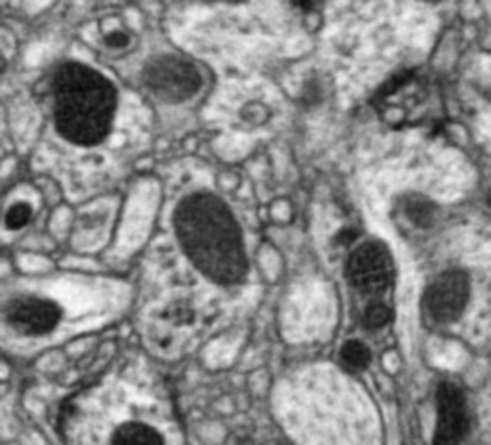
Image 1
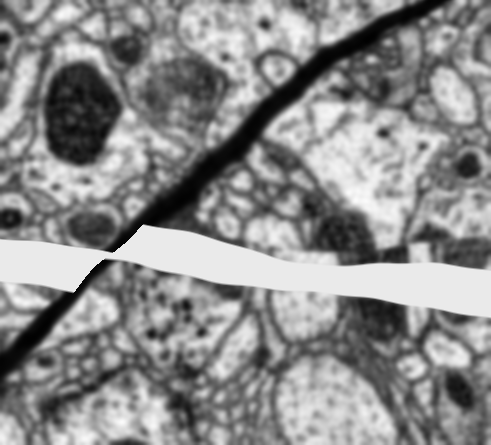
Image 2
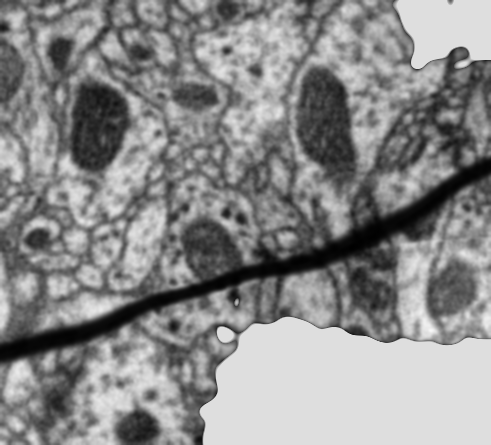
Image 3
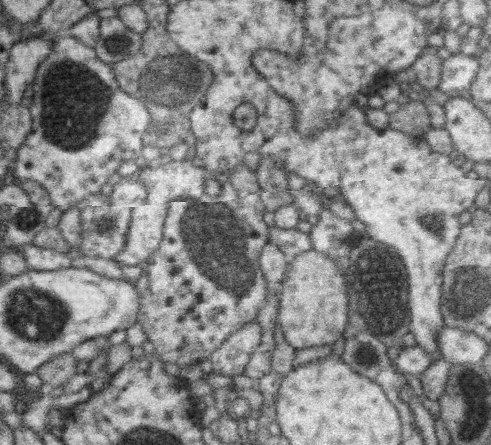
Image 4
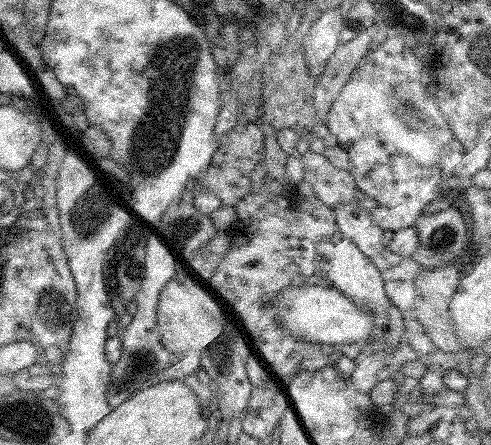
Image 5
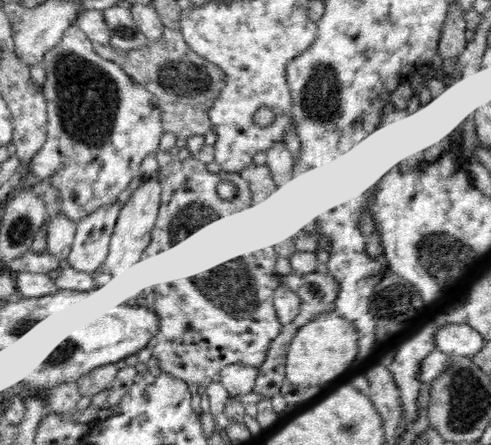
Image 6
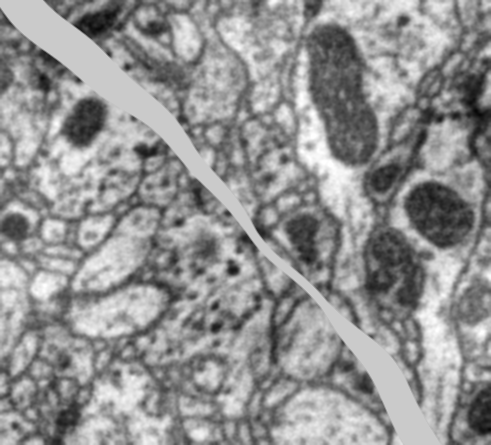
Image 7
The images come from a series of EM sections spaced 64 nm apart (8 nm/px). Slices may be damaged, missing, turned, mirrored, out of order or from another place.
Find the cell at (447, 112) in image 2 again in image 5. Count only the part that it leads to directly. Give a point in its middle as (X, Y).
(6, 139)

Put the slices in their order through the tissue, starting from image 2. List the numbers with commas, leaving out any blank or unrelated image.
2, 4, 1, 6, 3, 7, 5

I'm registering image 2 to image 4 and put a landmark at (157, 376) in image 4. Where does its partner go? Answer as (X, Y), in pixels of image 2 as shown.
(150, 387)

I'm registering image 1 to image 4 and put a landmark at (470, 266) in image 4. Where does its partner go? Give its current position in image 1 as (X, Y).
(452, 257)

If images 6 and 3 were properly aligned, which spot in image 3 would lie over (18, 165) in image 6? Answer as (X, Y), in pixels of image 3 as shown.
(28, 198)

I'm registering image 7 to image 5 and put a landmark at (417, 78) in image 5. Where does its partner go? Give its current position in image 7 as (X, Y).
(67, 98)

